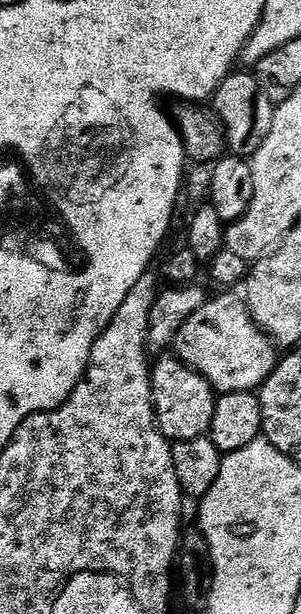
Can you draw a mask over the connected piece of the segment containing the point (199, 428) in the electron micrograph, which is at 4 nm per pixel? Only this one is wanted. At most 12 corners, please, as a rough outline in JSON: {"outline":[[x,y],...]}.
{"outline":[[177,355],[153,360],[164,438],[209,436],[216,392]]}

